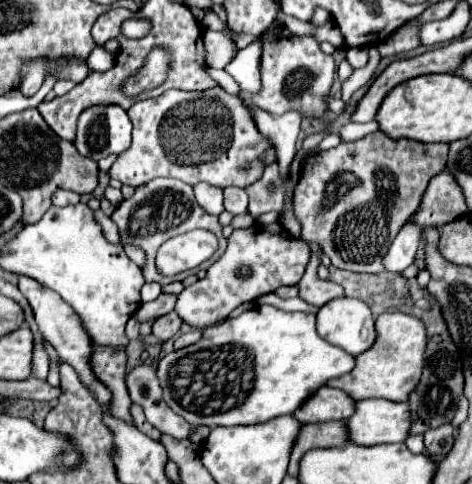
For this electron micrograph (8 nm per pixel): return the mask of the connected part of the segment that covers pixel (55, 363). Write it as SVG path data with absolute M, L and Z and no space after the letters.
M44 340L44 346L49 352L50 357L50 367L49 367L49 375L47 375L47 381L51 383L51 385L59 385L60 384L60 373L59 373L59 357L53 346L46 340Z

